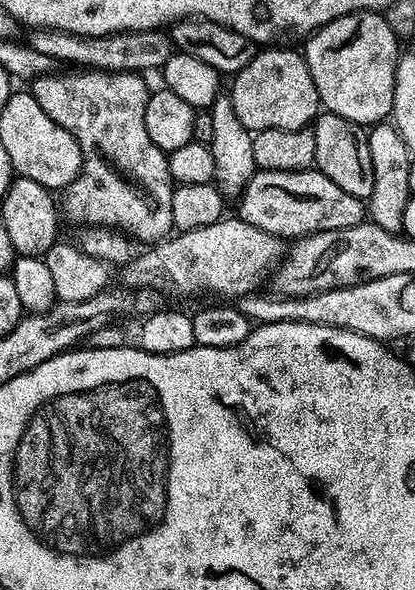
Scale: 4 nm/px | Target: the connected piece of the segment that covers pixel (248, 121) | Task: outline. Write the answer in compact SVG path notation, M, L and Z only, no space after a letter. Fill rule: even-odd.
M262 48L254 58L233 75L228 97L240 124L251 132L280 128L305 130L320 113L320 103L312 72L305 57L294 48Z

